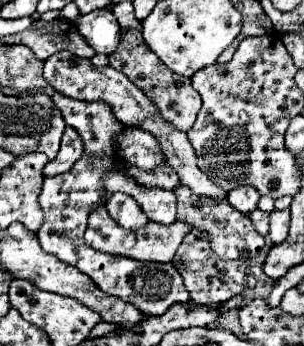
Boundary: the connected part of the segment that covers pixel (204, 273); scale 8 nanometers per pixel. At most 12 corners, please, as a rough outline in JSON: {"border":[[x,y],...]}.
{"border":[[193,228],[173,258],[195,304],[243,292],[247,262],[213,254]]}

